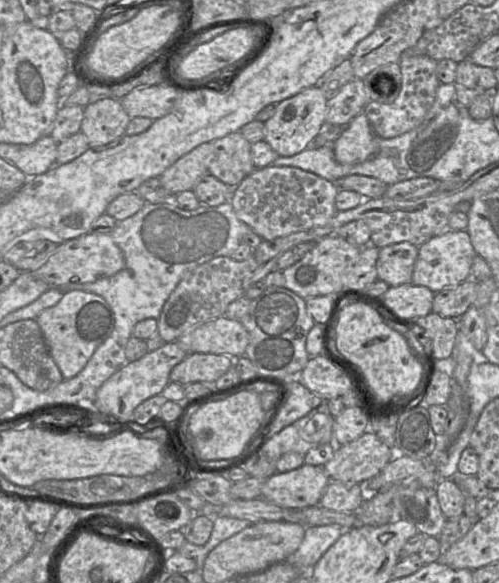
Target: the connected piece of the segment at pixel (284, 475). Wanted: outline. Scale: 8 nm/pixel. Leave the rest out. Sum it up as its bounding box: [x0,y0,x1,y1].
[261,463,330,509]

